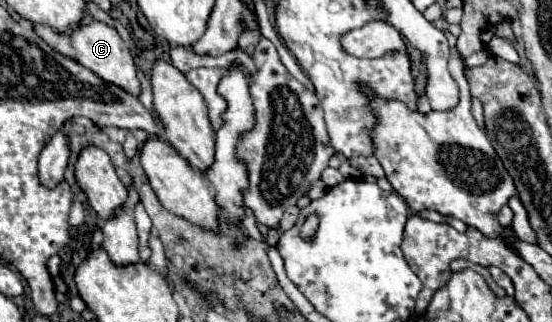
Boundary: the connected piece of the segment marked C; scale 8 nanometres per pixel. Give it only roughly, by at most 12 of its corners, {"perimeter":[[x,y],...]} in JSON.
{"perimeter":[[92,20],[70,34],[76,60],[140,96],[134,60],[114,28]]}

